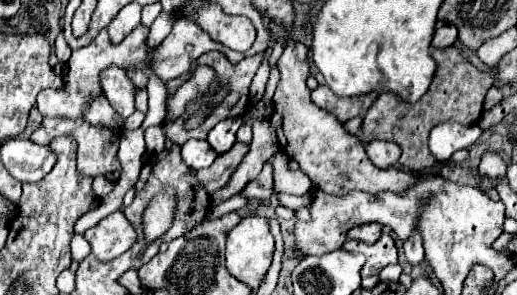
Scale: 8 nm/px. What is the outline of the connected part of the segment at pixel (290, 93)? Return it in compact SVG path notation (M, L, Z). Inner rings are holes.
M290 40L286 44L286 50L278 60L278 68L280 68L280 82L274 92L274 114L272 114L272 126L278 132L278 144L288 158L294 158L300 164L300 170L308 174L310 180L320 190L334 196L350 194L350 190L362 190L370 194L378 194L380 190L394 190L396 194L402 194L402 190L408 190L410 186L414 186L414 182L438 176L434 172L414 174L410 170L400 170L400 168L388 168L388 170L376 168L366 156L364 146L358 142L358 138L348 134L342 122L338 122L332 114L318 108L310 100L310 88L306 86L306 78L310 76L310 62L308 62L308 48L302 42Z

